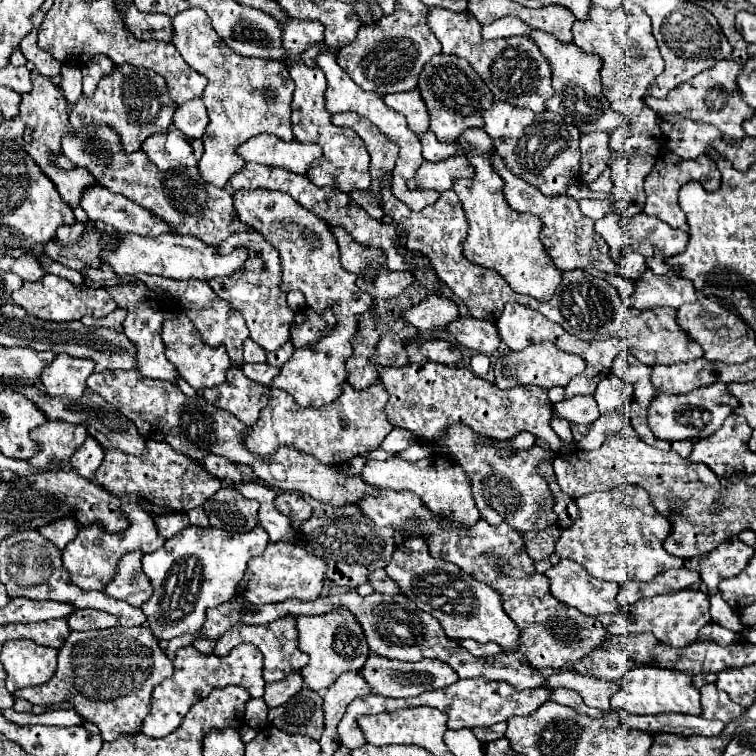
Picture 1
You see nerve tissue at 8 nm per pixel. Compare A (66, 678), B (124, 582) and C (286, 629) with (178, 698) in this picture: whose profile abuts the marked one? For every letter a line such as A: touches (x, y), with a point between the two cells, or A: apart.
A: touches (151, 695)
B: apart
C: touches (255, 647)

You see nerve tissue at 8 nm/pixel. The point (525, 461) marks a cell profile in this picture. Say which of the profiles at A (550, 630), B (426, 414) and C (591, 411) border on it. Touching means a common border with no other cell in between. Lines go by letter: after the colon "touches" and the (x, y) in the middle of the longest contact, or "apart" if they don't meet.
A: touches (501, 523)
B: touches (469, 429)
C: apart

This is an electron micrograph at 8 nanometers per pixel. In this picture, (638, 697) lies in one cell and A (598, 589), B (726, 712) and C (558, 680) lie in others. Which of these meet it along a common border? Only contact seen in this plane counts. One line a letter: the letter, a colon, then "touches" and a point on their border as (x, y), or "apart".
A: apart
B: touches (700, 701)
C: touches (612, 695)

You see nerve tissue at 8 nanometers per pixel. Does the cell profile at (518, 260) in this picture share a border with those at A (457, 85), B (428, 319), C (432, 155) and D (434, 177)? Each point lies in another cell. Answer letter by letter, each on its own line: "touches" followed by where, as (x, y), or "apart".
A: touches (468, 129)
B: apart
C: touches (462, 146)
D: touches (466, 178)

